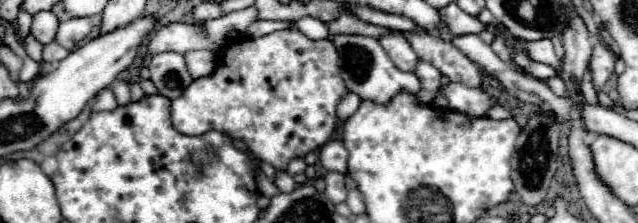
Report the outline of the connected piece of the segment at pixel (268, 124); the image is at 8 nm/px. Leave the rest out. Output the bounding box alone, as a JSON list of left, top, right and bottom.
[172,30,348,170]

